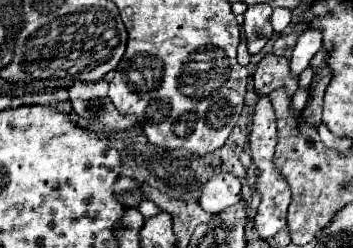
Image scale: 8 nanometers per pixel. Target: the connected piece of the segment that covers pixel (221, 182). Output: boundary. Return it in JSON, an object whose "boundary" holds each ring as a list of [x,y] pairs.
{"boundary":[[[216,173],[212,175],[206,185],[202,187],[200,205],[208,213],[220,213],[226,207],[238,203],[242,199],[240,195],[240,179],[232,173]]]}

